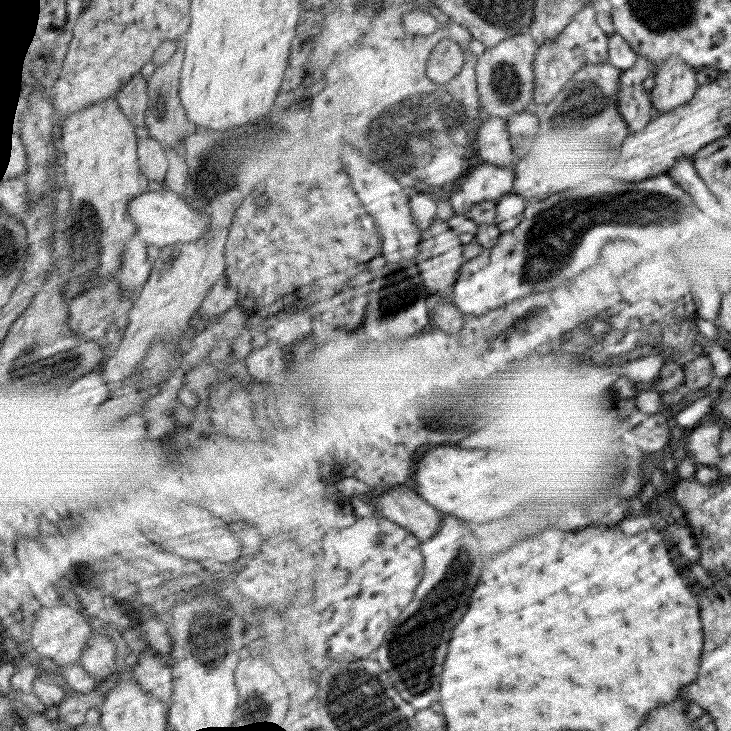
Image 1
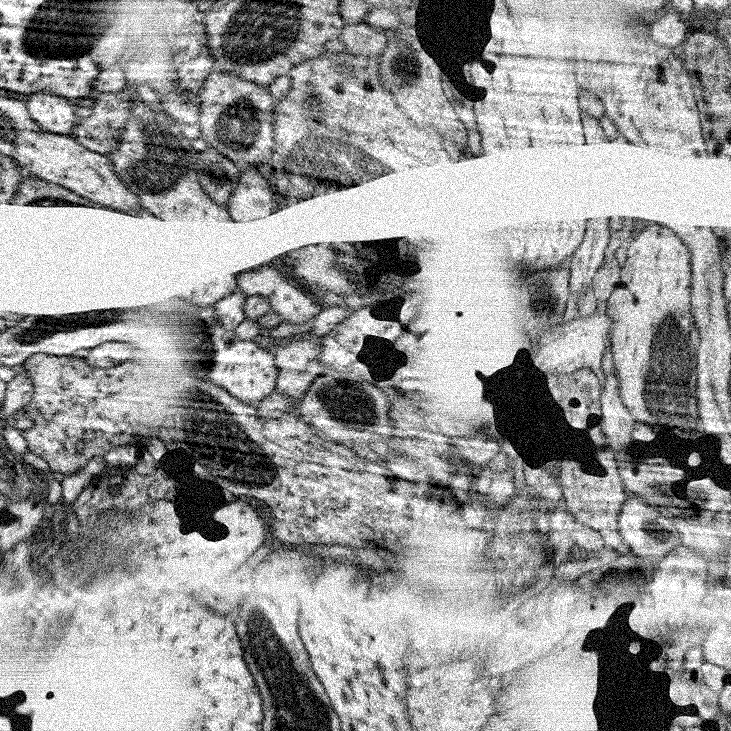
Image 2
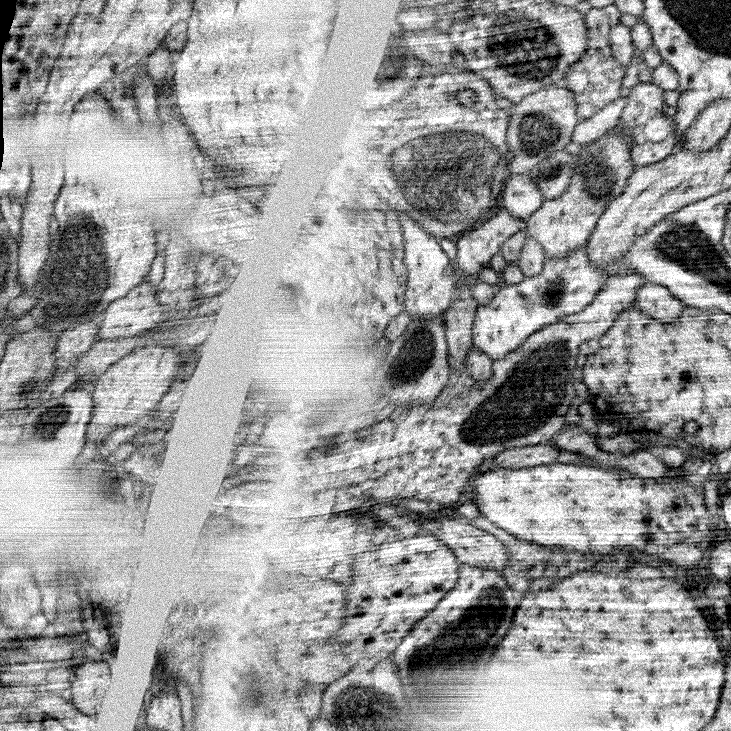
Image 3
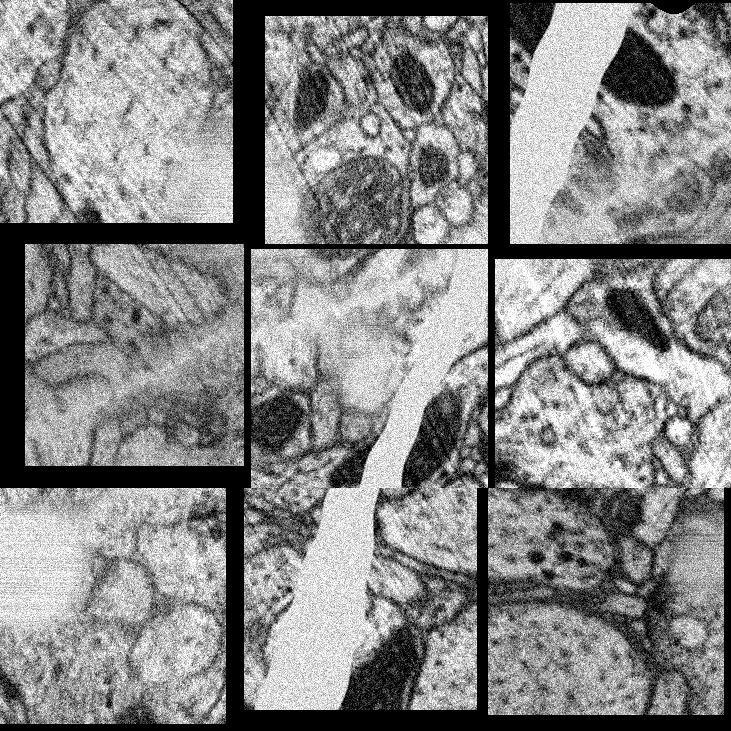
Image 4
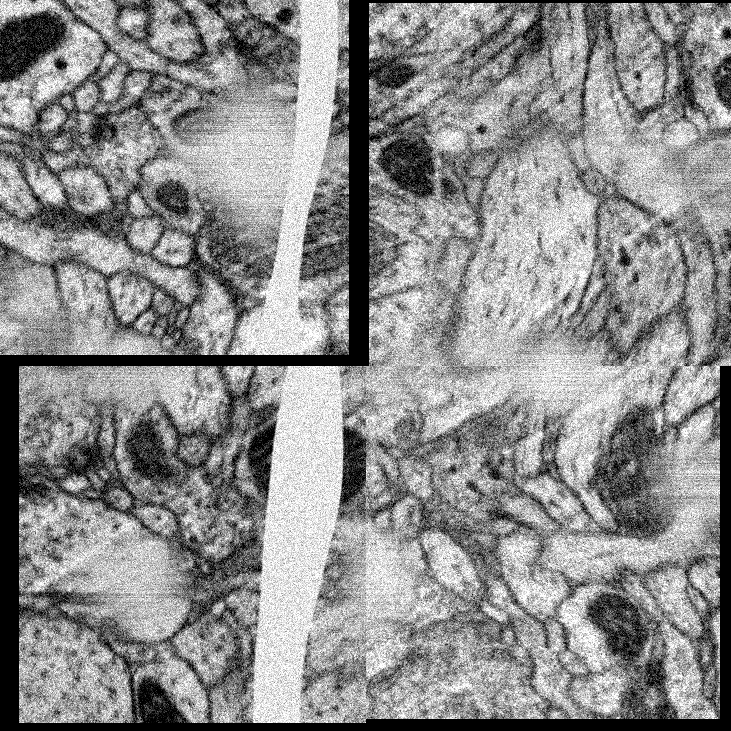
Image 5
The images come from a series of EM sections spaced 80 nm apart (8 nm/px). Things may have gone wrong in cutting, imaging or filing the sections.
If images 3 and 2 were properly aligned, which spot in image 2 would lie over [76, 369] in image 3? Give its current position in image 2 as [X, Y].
[648, 487]

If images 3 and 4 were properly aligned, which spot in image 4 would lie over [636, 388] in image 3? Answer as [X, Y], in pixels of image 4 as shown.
[532, 444]

